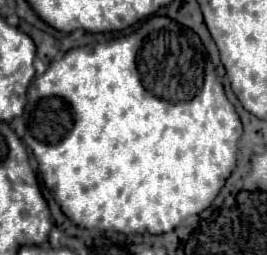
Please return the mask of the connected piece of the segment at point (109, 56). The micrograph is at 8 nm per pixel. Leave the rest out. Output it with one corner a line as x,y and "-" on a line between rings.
152,16
144,20
144,24
126,34
112,38
104,44
96,46
80,46
68,50
62,58
52,60
48,70
42,76
36,76
26,94
26,106
24,106
24,142
32,150
38,162
40,176
46,184
46,188
52,192
56,204
62,208
62,212
82,228
100,228
100,230
116,230
124,234
164,234
174,230
184,218
200,214
204,208
212,204
212,200
218,196
220,188
224,186
226,178
230,176
234,164
236,164
236,152
238,152
238,140
242,136
242,124
234,110
234,106
228,102
222,82
216,76
214,64
200,40
200,36
178,24
176,20
168,16

